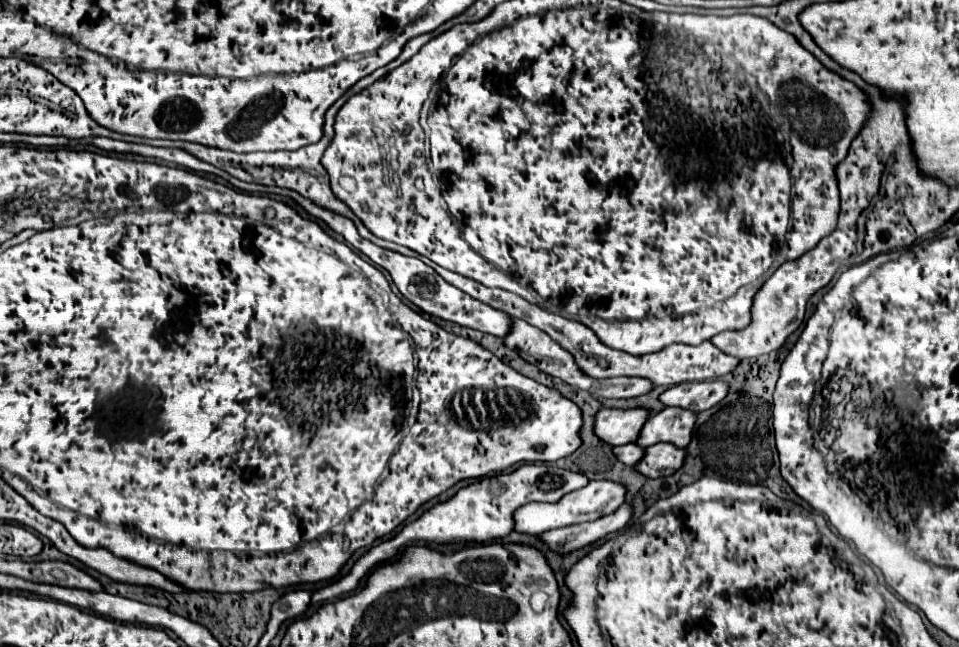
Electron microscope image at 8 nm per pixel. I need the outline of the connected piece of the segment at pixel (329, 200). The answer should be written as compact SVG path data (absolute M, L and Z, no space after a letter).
M327 120L325 126L325 136L313 144L313 146L305 146L299 148L295 152L255 152L255 154L235 154L235 152L227 152L227 150L219 150L219 148L209 148L203 144L193 144L193 142L171 142L171 140L153 140L153 146L177 146L181 150L187 150L189 154L193 154L199 160L205 160L225 172L229 172L231 176L243 180L243 182L259 182L265 186L281 186L281 188L289 188L299 192L301 196L313 200L315 204L329 208L341 216L347 216L351 220L355 220L355 214L349 212L349 206L343 204L341 200L337 200L329 188L329 176L325 172L325 168L321 166L321 156L323 150L329 146L333 138L333 124L331 120Z

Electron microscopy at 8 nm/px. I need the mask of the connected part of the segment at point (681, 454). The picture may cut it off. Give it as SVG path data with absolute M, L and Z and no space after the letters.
M661 442L661 444L645 448L645 456L635 466L635 470L647 478L671 476L685 464L685 456L687 456L685 448L677 448L675 444Z

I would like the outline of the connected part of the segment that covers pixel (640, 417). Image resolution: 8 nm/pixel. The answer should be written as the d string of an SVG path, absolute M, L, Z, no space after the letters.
M601 408L595 416L595 434L611 446L635 442L651 410L645 408Z

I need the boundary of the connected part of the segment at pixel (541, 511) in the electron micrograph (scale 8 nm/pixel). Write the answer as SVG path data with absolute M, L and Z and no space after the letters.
M593 480L585 488L565 494L561 502L555 502L555 504L529 502L529 504L521 506L515 512L515 530L523 532L523 534L541 534L541 532L549 532L553 528L565 528L565 526L571 526L571 524L597 520L601 516L607 516L607 514L615 512L625 502L625 496L627 496L627 486L625 484L611 482L611 480Z

